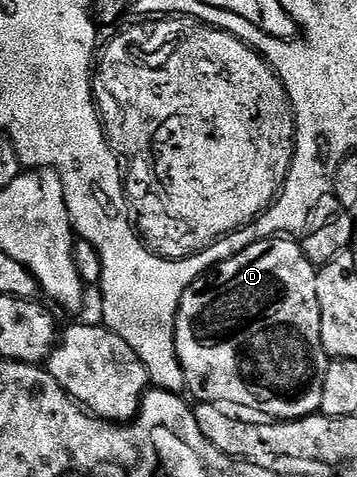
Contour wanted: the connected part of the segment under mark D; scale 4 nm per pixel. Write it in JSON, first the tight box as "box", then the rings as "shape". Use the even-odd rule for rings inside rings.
{"box":[174,235,324,421],"shape":[[[275,235],[273,237],[267,237],[264,241],[257,241],[252,243],[244,251],[240,251],[236,255],[232,255],[228,260],[222,261],[219,265],[215,265],[210,272],[205,273],[203,277],[197,277],[195,281],[189,285],[184,291],[184,295],[180,299],[180,307],[178,308],[178,314],[174,317],[174,342],[176,343],[176,355],[180,359],[182,364],[182,370],[184,371],[184,379],[186,380],[186,389],[188,393],[191,393],[195,398],[193,399],[198,403],[221,403],[223,406],[231,407],[230,405],[243,405],[246,409],[251,409],[254,413],[263,413],[261,416],[266,419],[277,419],[279,421],[296,421],[299,417],[309,417],[317,414],[320,410],[320,391],[322,390],[322,374],[324,372],[324,361],[320,356],[322,353],[322,340],[320,339],[320,301],[316,299],[316,275],[318,269],[313,263],[306,258],[301,244],[297,240],[291,239],[286,235]]]}

